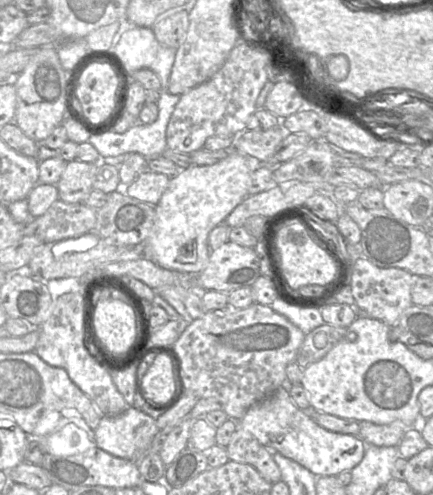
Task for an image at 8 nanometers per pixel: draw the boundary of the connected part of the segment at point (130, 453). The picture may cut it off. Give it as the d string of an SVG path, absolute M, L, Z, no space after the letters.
M128 407L119 415L103 416L94 429L98 448L130 460L147 454L157 435L156 419L134 407Z

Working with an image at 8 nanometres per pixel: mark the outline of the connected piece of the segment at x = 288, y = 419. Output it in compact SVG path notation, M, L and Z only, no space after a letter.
M281 386L272 395L250 407L237 423L238 428L252 434L260 444L299 463L317 477L336 476L351 471L361 462L367 446L358 436L331 432L319 426L307 411L296 406L289 394L289 386Z

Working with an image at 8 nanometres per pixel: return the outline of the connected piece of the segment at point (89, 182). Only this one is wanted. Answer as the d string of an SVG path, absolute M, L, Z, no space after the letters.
M79 160L68 162L56 184L59 200L68 204L83 202L93 190L97 168L98 164Z

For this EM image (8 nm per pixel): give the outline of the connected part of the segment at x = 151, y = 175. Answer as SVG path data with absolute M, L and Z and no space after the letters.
M146 170L129 186L122 188L128 196L156 205L166 191L169 182L168 176Z

